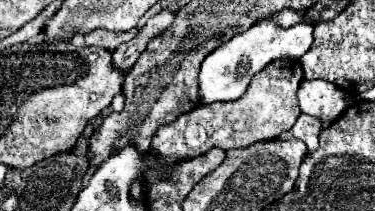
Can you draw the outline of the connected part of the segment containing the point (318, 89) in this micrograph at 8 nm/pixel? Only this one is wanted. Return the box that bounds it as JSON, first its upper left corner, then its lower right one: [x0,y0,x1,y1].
[297,80,349,128]

